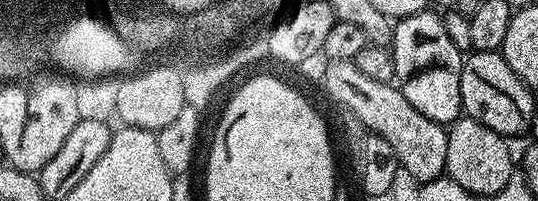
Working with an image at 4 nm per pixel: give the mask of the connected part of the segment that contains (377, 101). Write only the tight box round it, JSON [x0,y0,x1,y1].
[322,62,448,184]

